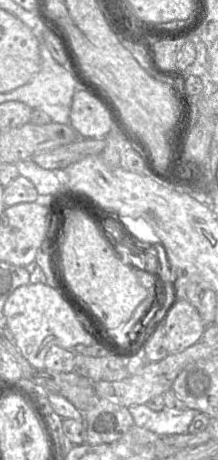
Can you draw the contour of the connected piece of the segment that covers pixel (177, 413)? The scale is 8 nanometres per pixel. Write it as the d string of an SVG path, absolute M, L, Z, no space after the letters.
M146 404L132 405L128 407L128 410L136 426L159 436L187 433L191 421L200 413L191 408L177 410L165 407L161 411L153 411Z

